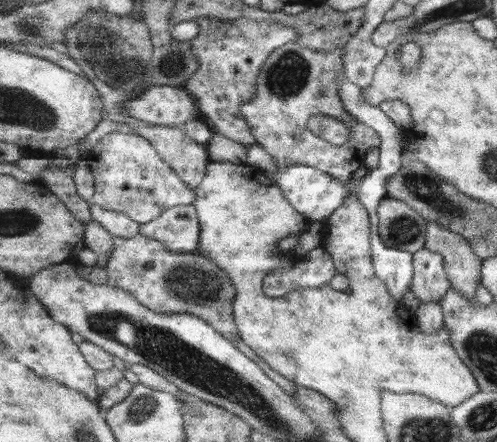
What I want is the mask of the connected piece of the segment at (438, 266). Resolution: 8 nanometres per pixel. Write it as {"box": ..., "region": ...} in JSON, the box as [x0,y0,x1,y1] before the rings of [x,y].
{"box":[409,247,450,303],"region":[[[424,247],[416,251],[412,258],[413,279],[409,289],[419,298],[420,303],[441,301],[450,286],[442,255]]]}

